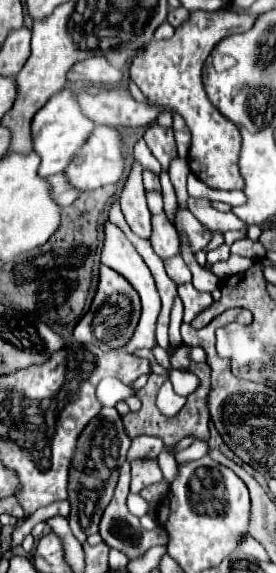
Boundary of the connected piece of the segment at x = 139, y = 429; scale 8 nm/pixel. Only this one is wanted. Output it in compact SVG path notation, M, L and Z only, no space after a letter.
M175 349L173 357L171 357L171 363L175 363L173 367L189 367L189 371L191 371L191 373L195 373L195 375L199 377L199 381L201 381L199 389L187 397L187 403L183 405L183 409L181 409L177 415L167 417L167 415L163 415L163 413L157 409L157 403L155 403L155 399L157 399L157 391L159 391L159 387L163 385L163 377L159 377L159 375L151 373L151 375L149 375L147 385L145 385L143 389L139 389L139 391L137 391L137 397L141 399L143 407L141 407L137 413L127 413L127 415L123 417L125 431L127 431L127 435L129 435L131 439L135 439L137 435L153 435L153 437L161 437L161 439L163 439L163 443L167 443L167 445L179 443L185 435L195 435L197 439L207 441L207 439L209 439L209 427L207 427L207 423L209 423L207 395L209 395L209 387L211 387L211 369L209 369L205 363L191 365L191 363L187 361L187 355L185 355L185 351L183 351L183 349Z

